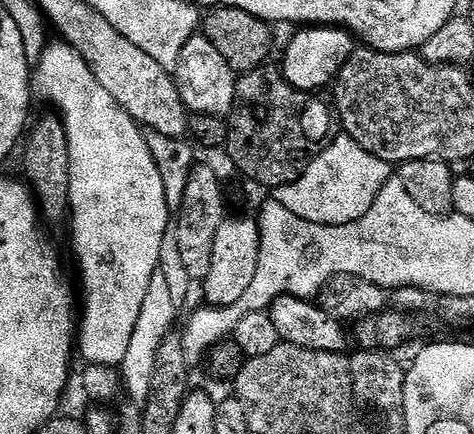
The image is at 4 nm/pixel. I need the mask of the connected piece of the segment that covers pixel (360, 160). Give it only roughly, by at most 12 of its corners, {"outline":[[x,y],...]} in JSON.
{"outline":[[356,140],[323,145],[273,201],[321,226],[360,220],[392,166]]}

